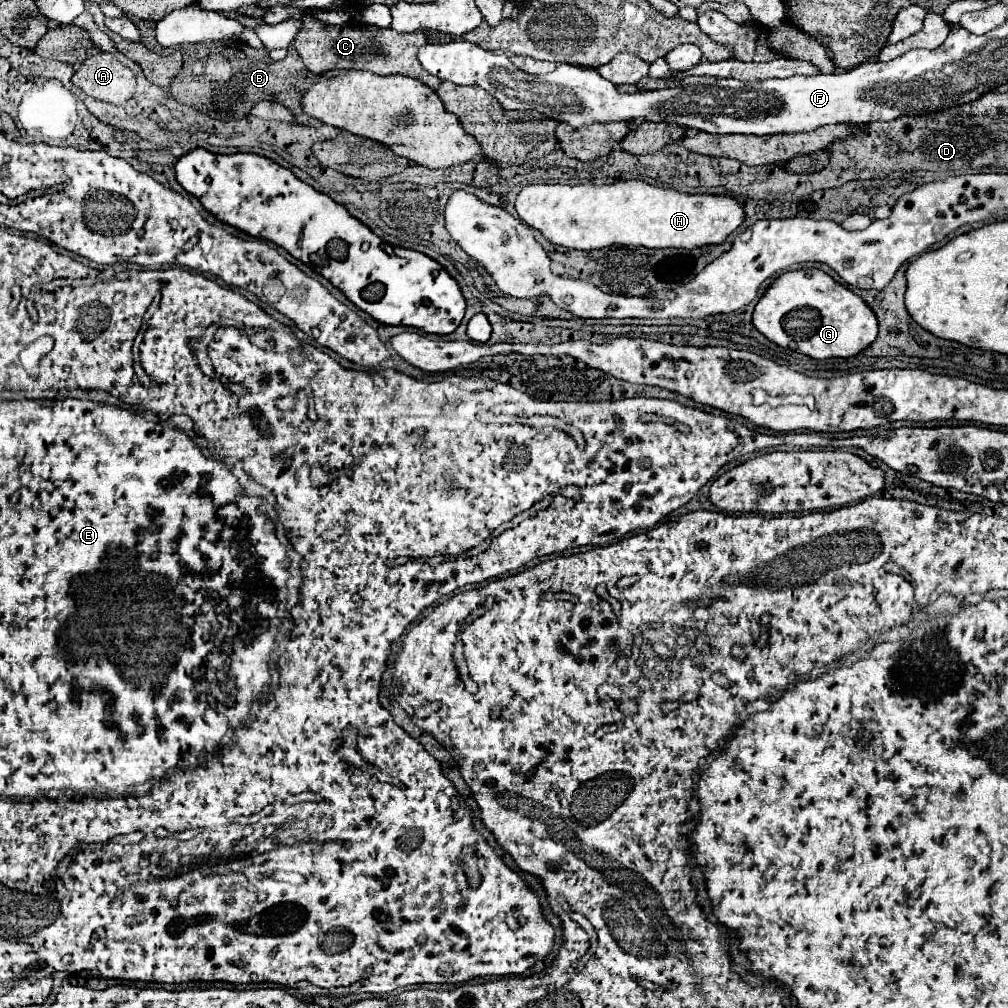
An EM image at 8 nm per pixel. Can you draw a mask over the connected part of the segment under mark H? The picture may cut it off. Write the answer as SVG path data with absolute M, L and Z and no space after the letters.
M619 180L601 186L531 184L519 192L515 210L525 224L539 230L547 240L575 250L599 250L615 244L693 250L723 244L745 218L743 208L731 196L681 194L641 180Z

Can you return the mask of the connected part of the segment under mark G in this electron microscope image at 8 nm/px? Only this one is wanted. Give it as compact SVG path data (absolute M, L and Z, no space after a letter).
M819 268L781 274L759 298L753 324L777 346L797 350L817 360L855 356L877 338L877 318L873 310L857 294Z

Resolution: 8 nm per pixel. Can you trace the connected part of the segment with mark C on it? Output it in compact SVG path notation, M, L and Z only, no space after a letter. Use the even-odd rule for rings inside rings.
M303 18L303 30L299 38L295 40L295 48L299 56L303 58L305 66L313 74L323 74L327 68L327 62L331 62L333 68L357 68L357 70L369 70L379 76L391 76L397 74L397 60L409 60L415 58L415 64L421 66L417 60L417 50L427 42L425 34L399 34L395 30L379 30L369 32L365 28L357 26L327 26L323 22L317 22L313 18ZM387 62L387 72L377 72L377 66Z

